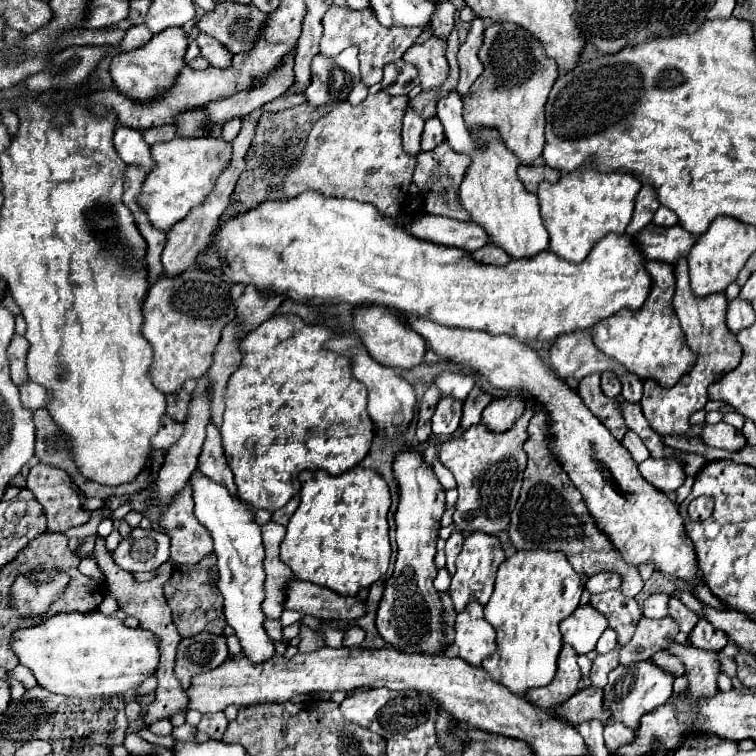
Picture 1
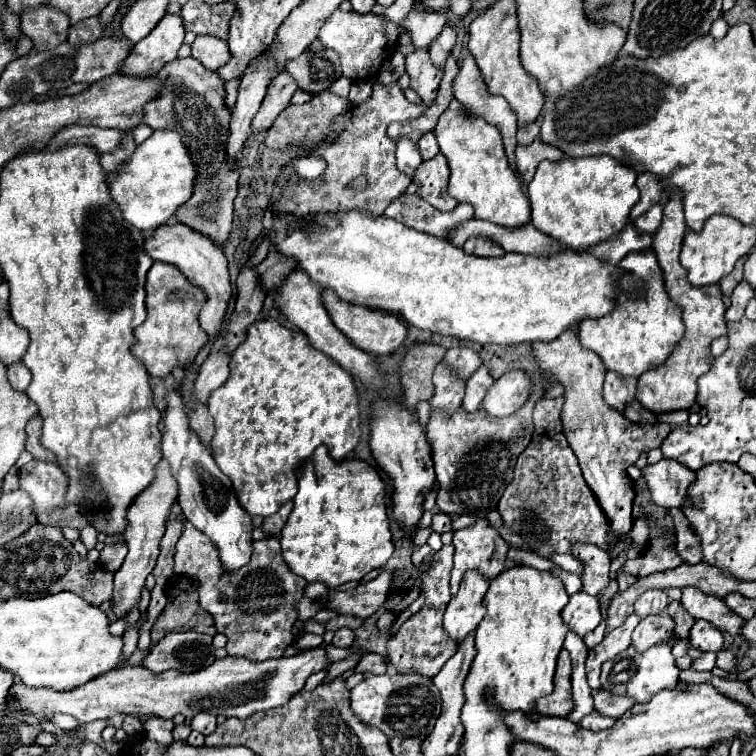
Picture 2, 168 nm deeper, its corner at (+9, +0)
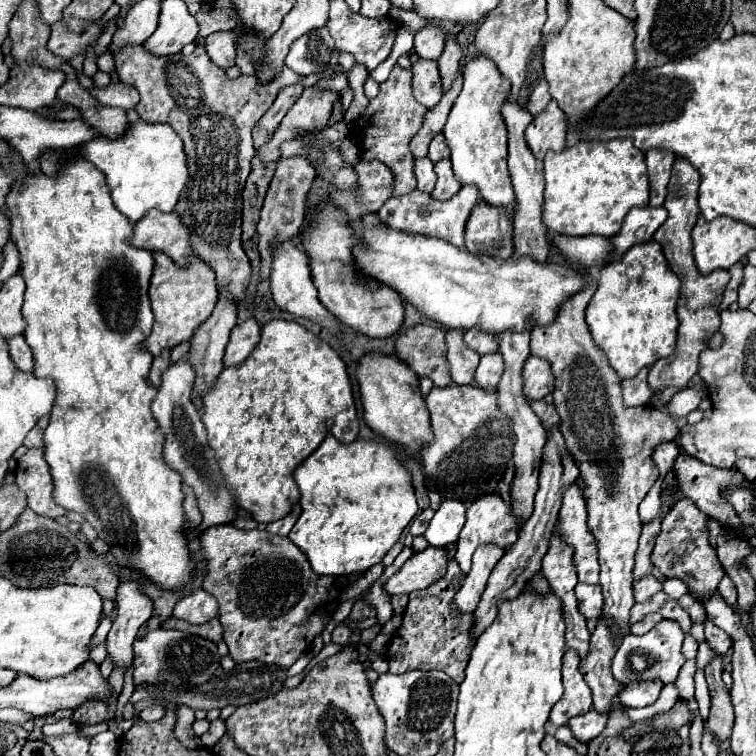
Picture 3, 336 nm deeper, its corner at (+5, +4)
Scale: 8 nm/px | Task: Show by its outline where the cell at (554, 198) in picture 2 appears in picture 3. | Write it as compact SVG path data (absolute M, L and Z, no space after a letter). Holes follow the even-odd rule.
M609 139L609 141L579 141L573 147L565 147L561 153L547 151L545 159L545 207L543 221L553 233L569 237L601 235L613 237L631 207L649 205L649 177L645 165L645 153L635 149L631 139Z

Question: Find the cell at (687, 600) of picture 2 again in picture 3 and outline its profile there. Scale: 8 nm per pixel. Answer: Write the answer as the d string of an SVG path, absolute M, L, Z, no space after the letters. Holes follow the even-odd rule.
M683 497L681 501L677 501L671 509L671 513L663 519L663 529L657 537L655 543L655 553L651 553L651 561L653 565L657 565L657 569L667 575L667 577L677 577L683 583L687 583L687 587L693 591L693 595L701 601L703 597L707 597L707 593L713 593L721 581L723 567L717 559L715 549L709 543L709 529L707 529L707 515L703 511L697 509L697 505Z

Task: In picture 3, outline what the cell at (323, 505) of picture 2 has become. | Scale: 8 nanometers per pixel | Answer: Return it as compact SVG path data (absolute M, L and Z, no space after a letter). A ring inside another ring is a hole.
M327 435L317 451L295 469L295 481L301 491L301 515L289 533L289 539L303 549L311 569L319 575L363 573L383 561L387 551L399 541L403 529L417 515L417 501L411 485L411 473L397 459L395 449L385 441L355 439L351 445L339 443Z

